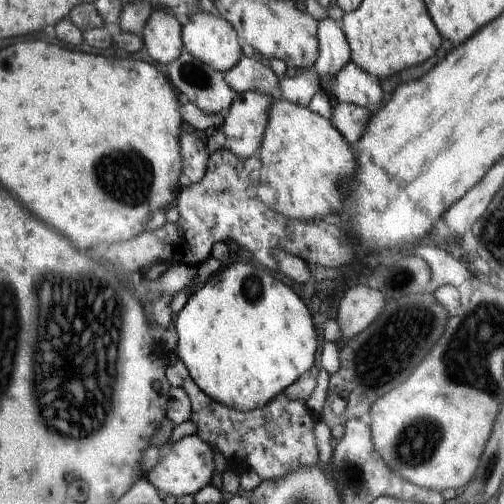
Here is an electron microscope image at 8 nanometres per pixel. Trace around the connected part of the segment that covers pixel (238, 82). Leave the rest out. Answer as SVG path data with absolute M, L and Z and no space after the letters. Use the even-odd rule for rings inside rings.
M242 55L238 64L233 69L223 73L224 80L235 90L236 93L258 91L267 94L274 99L281 98L281 81L277 74L254 57Z

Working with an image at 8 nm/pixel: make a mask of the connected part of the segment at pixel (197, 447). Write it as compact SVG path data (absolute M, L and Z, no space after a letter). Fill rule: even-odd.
M197 434L180 439L171 447L159 463L148 472L147 479L158 489L158 492L174 494L174 496L194 496L204 486L210 485L212 476L217 471L214 466L212 446Z

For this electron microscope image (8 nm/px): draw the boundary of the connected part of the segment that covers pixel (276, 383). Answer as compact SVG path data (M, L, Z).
M233 263L226 270L222 268L220 272L213 274L205 285L197 290L193 295L189 296L188 301L175 315L176 330L178 334L177 346L174 351L178 360L183 362L183 365L187 368L187 373L192 377L192 380L200 387L200 390L207 394L212 400L233 408L239 411L251 411L254 409L267 406L277 394L284 392L285 388L288 388L294 381L297 381L301 377L301 374L308 372L314 360L316 360L316 348L318 344L316 342L316 331L314 331L314 322L312 322L312 316L302 299L294 294L293 290L290 290L286 284L282 284L280 280L276 280L262 268L254 268L251 264Z

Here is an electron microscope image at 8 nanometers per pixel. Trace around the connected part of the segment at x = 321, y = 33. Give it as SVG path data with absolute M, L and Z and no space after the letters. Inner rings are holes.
M329 16L317 22L317 39L319 55L313 69L334 107L339 100L330 92L333 78L351 61L351 50L340 23Z

